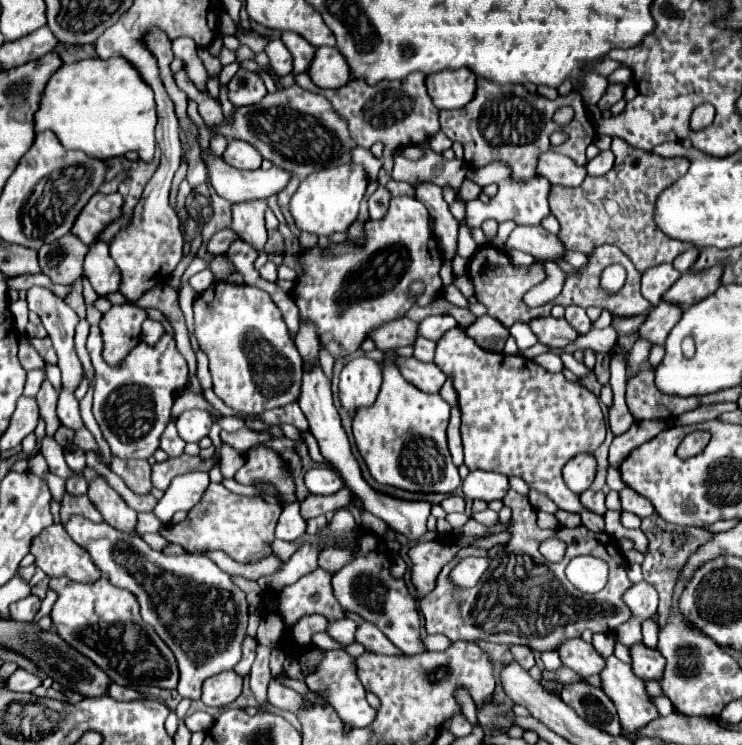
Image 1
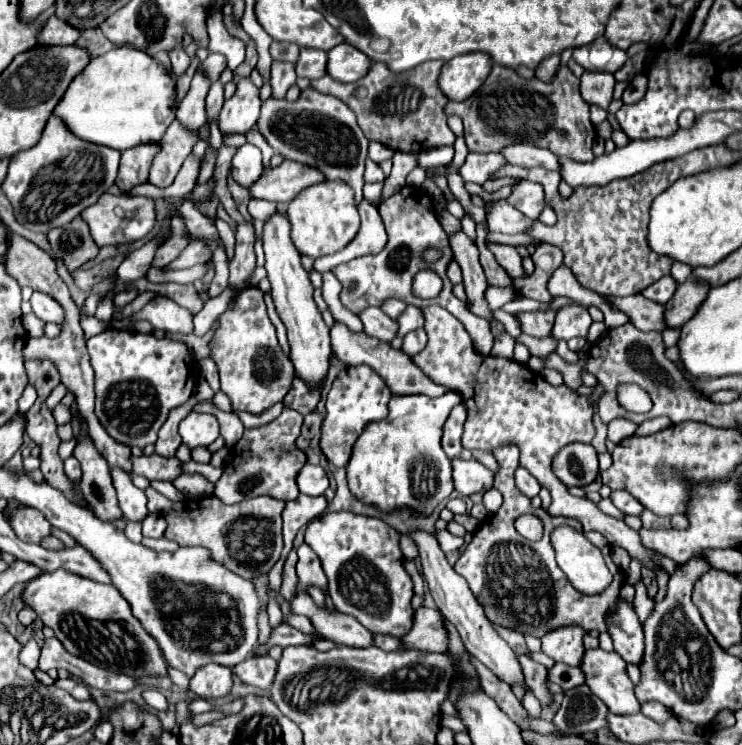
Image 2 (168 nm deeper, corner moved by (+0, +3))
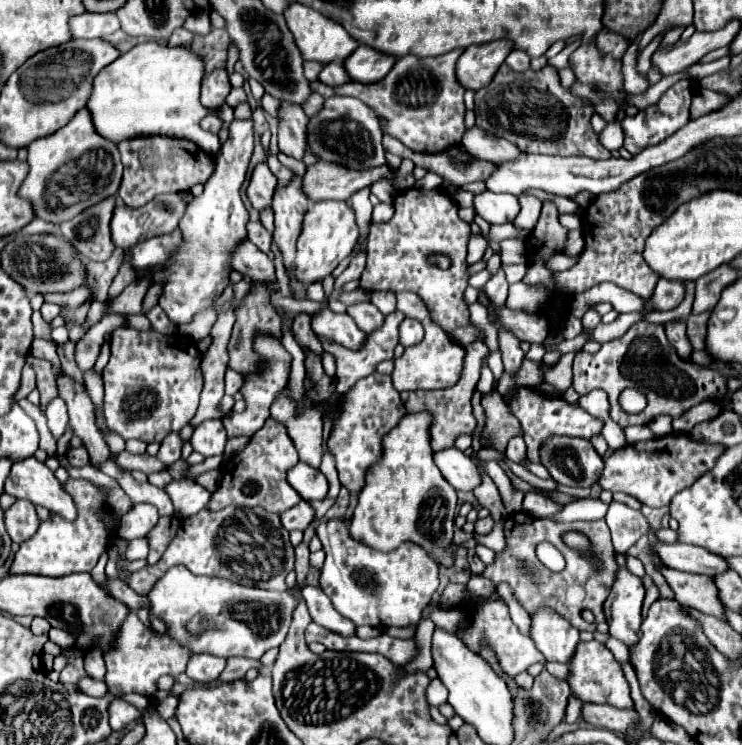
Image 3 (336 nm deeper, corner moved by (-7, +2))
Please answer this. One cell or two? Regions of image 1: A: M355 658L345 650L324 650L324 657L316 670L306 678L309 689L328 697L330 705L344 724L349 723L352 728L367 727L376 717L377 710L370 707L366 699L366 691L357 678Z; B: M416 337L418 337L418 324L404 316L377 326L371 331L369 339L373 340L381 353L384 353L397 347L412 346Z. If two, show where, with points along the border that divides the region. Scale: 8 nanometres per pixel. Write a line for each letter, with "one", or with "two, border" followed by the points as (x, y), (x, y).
A: one
B: one

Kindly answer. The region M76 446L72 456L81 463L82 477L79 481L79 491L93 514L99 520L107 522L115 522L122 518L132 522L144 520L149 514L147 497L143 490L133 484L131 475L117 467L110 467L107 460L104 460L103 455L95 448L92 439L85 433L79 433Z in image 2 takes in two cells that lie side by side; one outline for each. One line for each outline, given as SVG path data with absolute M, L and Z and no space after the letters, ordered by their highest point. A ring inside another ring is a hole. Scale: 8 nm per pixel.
M79 433L76 446L72 456L81 463L79 491L84 502L99 520L121 520L124 516L119 509L117 492L112 484L110 464L103 459L92 439L85 433Z
M110 467L113 487L117 492L119 509L125 519L137 522L148 516L147 497L145 492L137 488L131 475L117 467Z

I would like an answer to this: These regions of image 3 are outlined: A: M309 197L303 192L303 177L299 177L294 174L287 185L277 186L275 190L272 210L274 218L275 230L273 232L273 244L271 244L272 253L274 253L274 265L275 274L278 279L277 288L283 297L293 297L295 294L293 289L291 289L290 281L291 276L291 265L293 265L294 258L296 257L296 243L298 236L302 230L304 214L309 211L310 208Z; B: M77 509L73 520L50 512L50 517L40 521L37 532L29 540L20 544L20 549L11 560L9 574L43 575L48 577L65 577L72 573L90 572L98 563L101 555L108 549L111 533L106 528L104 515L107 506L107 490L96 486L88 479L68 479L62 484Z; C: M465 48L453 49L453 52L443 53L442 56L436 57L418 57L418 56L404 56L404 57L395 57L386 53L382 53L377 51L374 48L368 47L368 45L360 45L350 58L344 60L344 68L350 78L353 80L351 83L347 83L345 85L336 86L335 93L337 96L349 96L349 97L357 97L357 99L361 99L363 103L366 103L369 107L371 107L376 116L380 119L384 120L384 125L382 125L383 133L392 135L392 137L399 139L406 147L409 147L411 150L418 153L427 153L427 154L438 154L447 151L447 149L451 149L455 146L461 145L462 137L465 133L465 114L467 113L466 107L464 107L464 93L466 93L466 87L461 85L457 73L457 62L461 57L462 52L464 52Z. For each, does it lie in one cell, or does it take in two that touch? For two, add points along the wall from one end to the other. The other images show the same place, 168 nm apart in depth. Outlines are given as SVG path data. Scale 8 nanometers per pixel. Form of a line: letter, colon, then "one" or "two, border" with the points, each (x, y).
A: two, border (274, 243), (281, 253), (284, 268), (289, 277)
B: one
C: two, border (399, 57), (380, 80), (374, 82), (353, 81)

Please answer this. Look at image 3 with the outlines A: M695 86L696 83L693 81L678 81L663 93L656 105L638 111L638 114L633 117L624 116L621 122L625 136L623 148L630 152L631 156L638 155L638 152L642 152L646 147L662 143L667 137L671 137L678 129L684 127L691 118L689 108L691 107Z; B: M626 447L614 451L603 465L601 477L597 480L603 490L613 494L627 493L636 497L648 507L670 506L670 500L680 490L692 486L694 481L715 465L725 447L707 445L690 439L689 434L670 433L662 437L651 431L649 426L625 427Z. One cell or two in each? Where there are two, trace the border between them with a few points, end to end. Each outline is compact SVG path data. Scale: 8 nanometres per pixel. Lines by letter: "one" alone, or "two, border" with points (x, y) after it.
A: one
B: two, border (657, 437), (642, 440), (627, 444)

